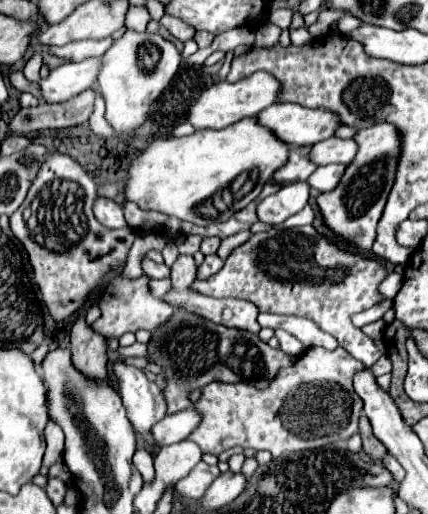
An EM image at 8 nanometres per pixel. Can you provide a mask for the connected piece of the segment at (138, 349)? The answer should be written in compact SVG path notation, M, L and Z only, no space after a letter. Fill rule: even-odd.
M136 342L136 344L132 344L132 346L128 346L128 348L118 348L118 352L126 358L126 356L148 356L148 348L146 348L146 344L140 344L140 342Z

